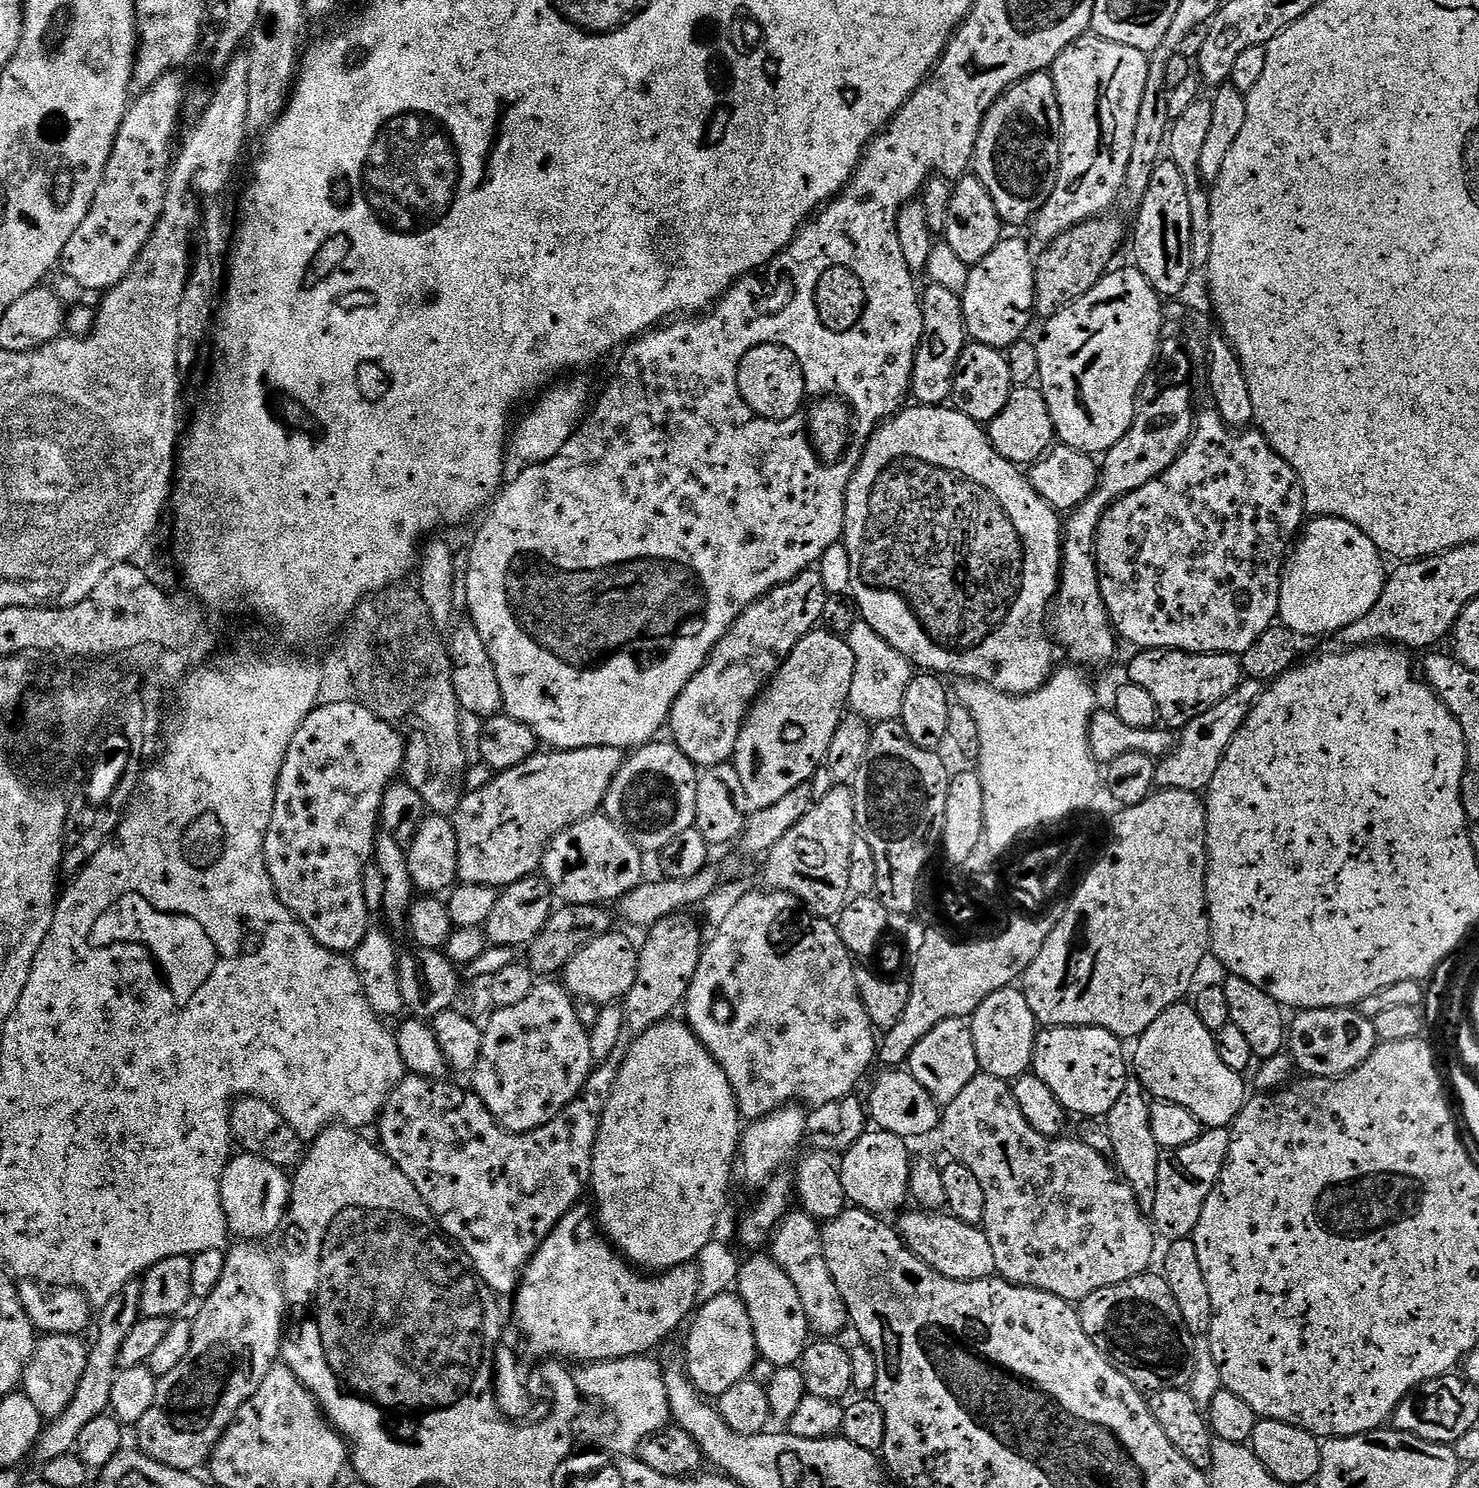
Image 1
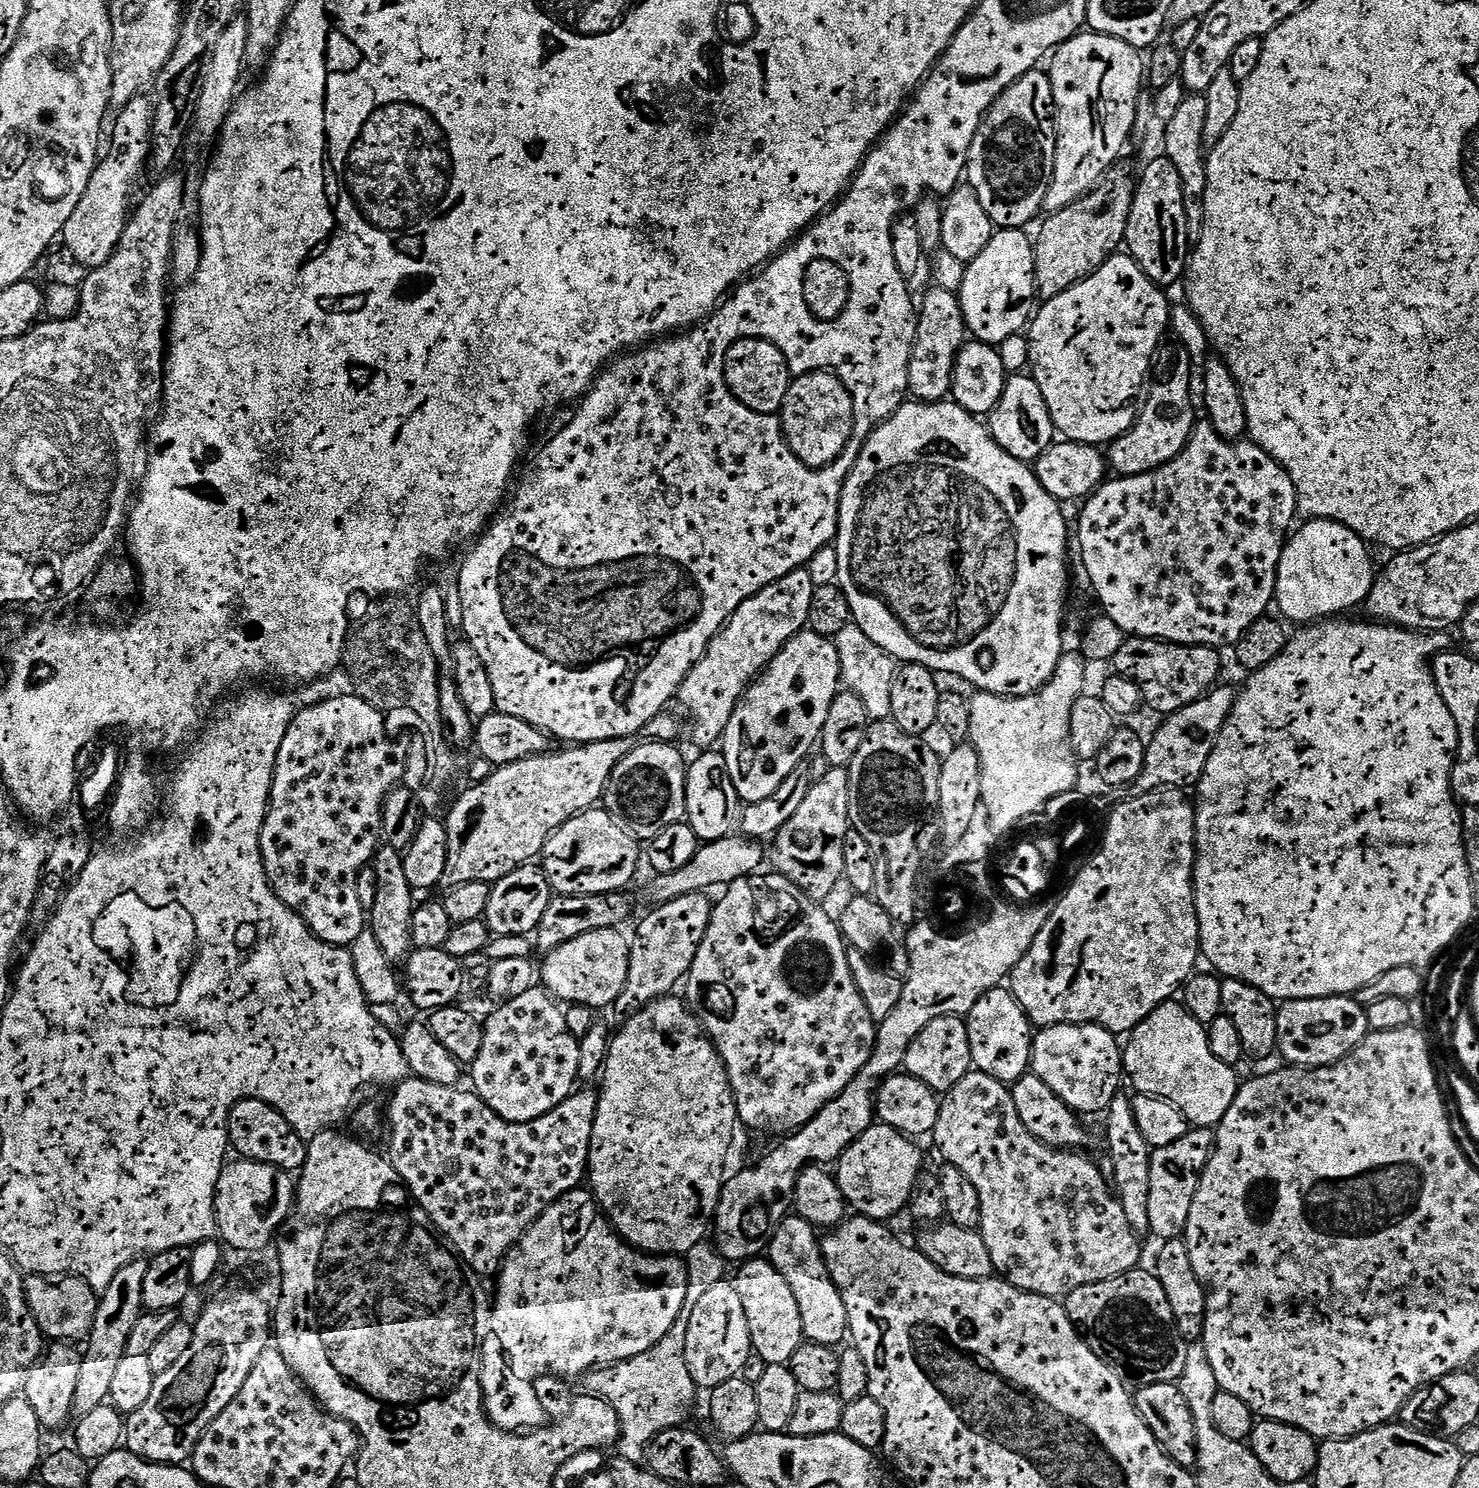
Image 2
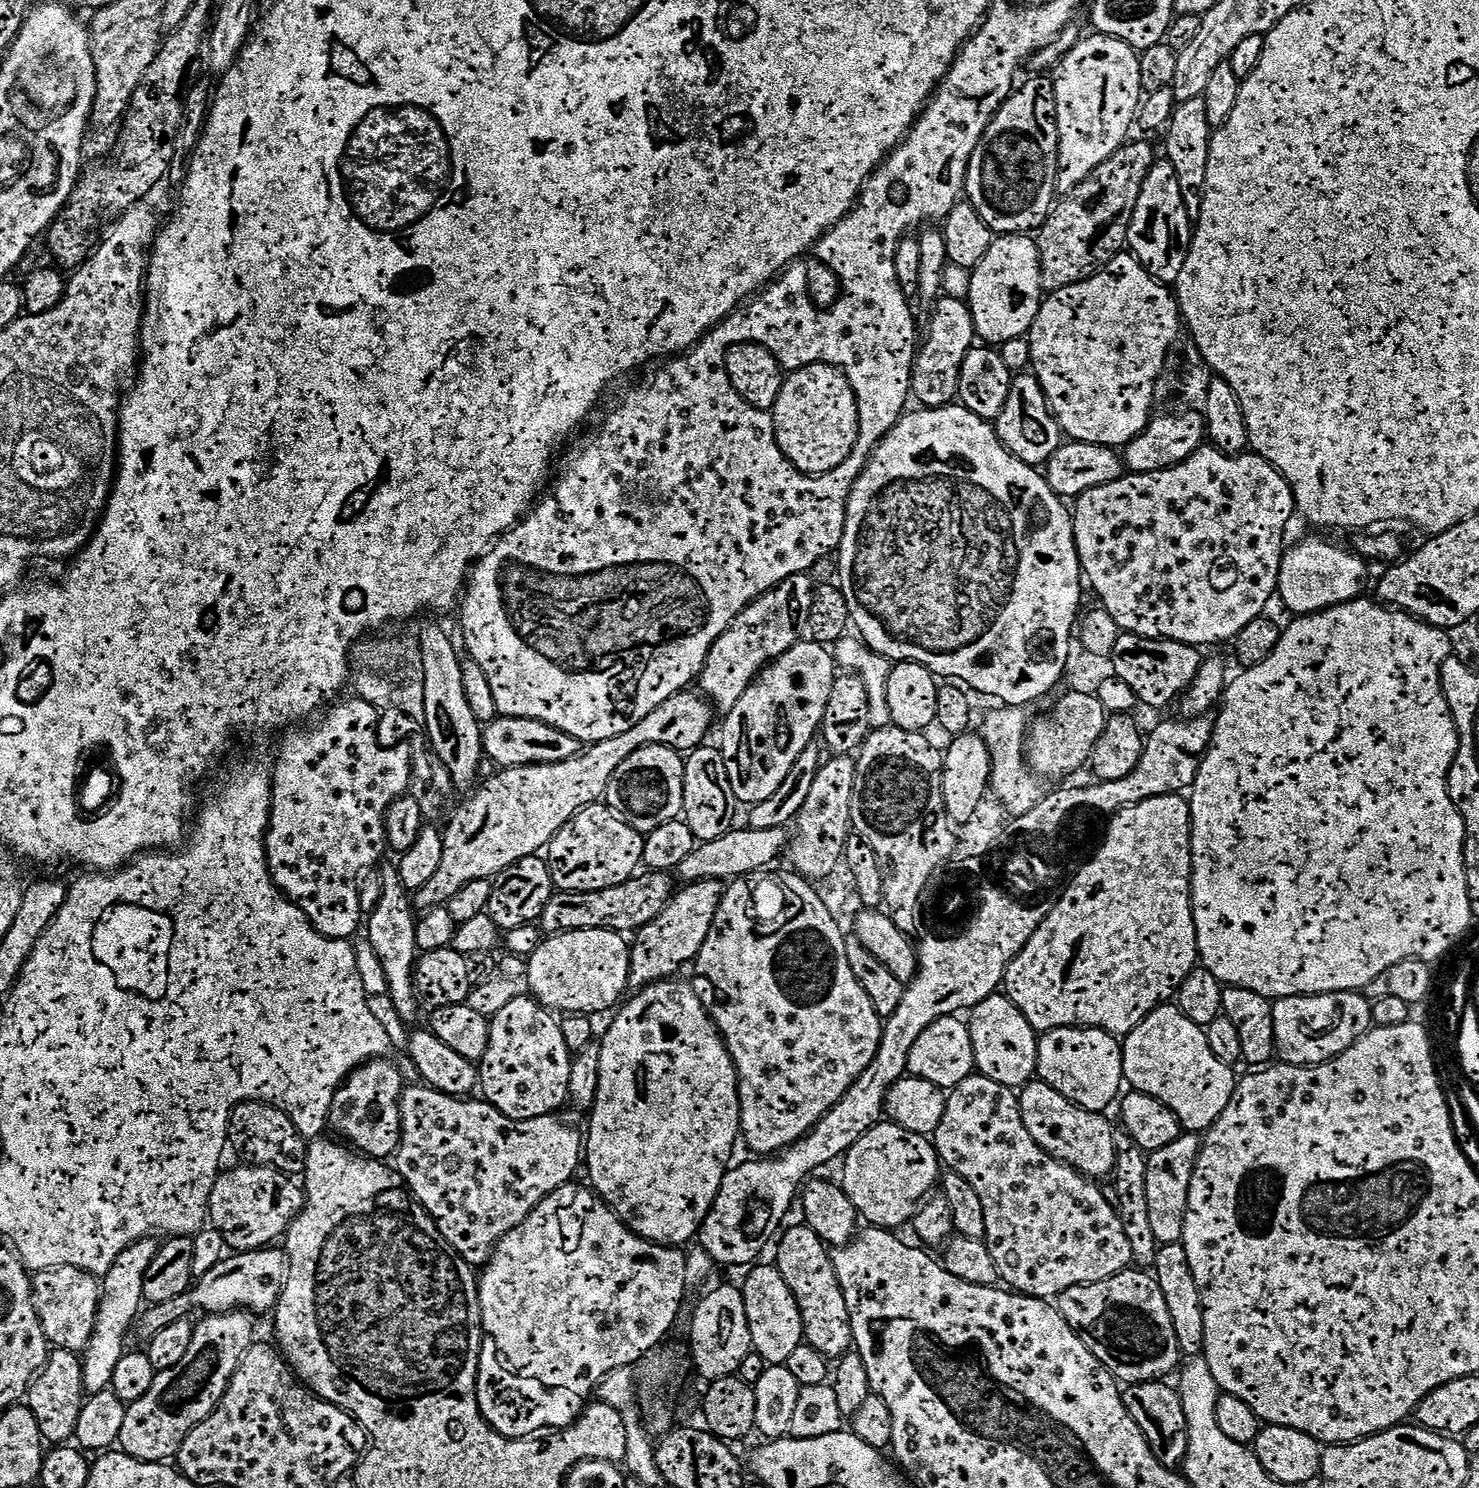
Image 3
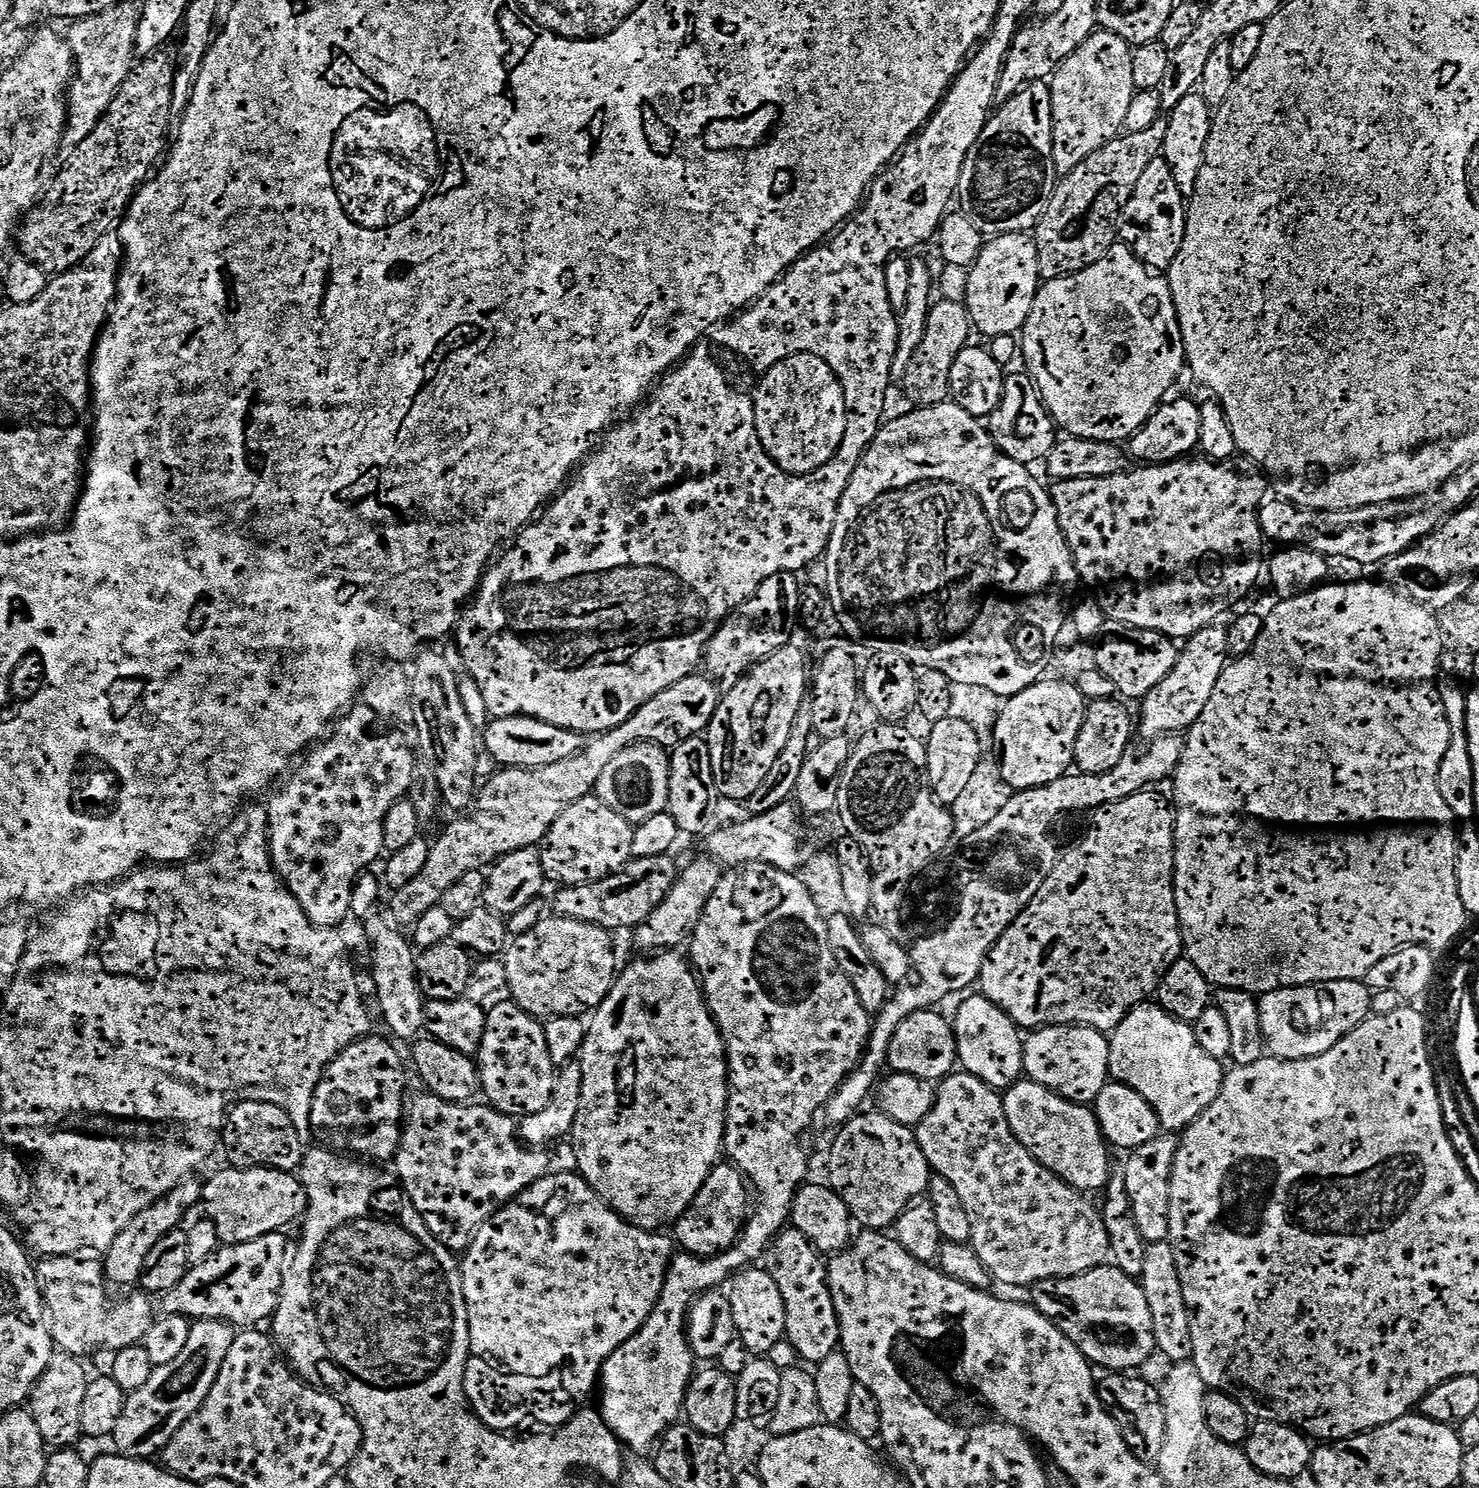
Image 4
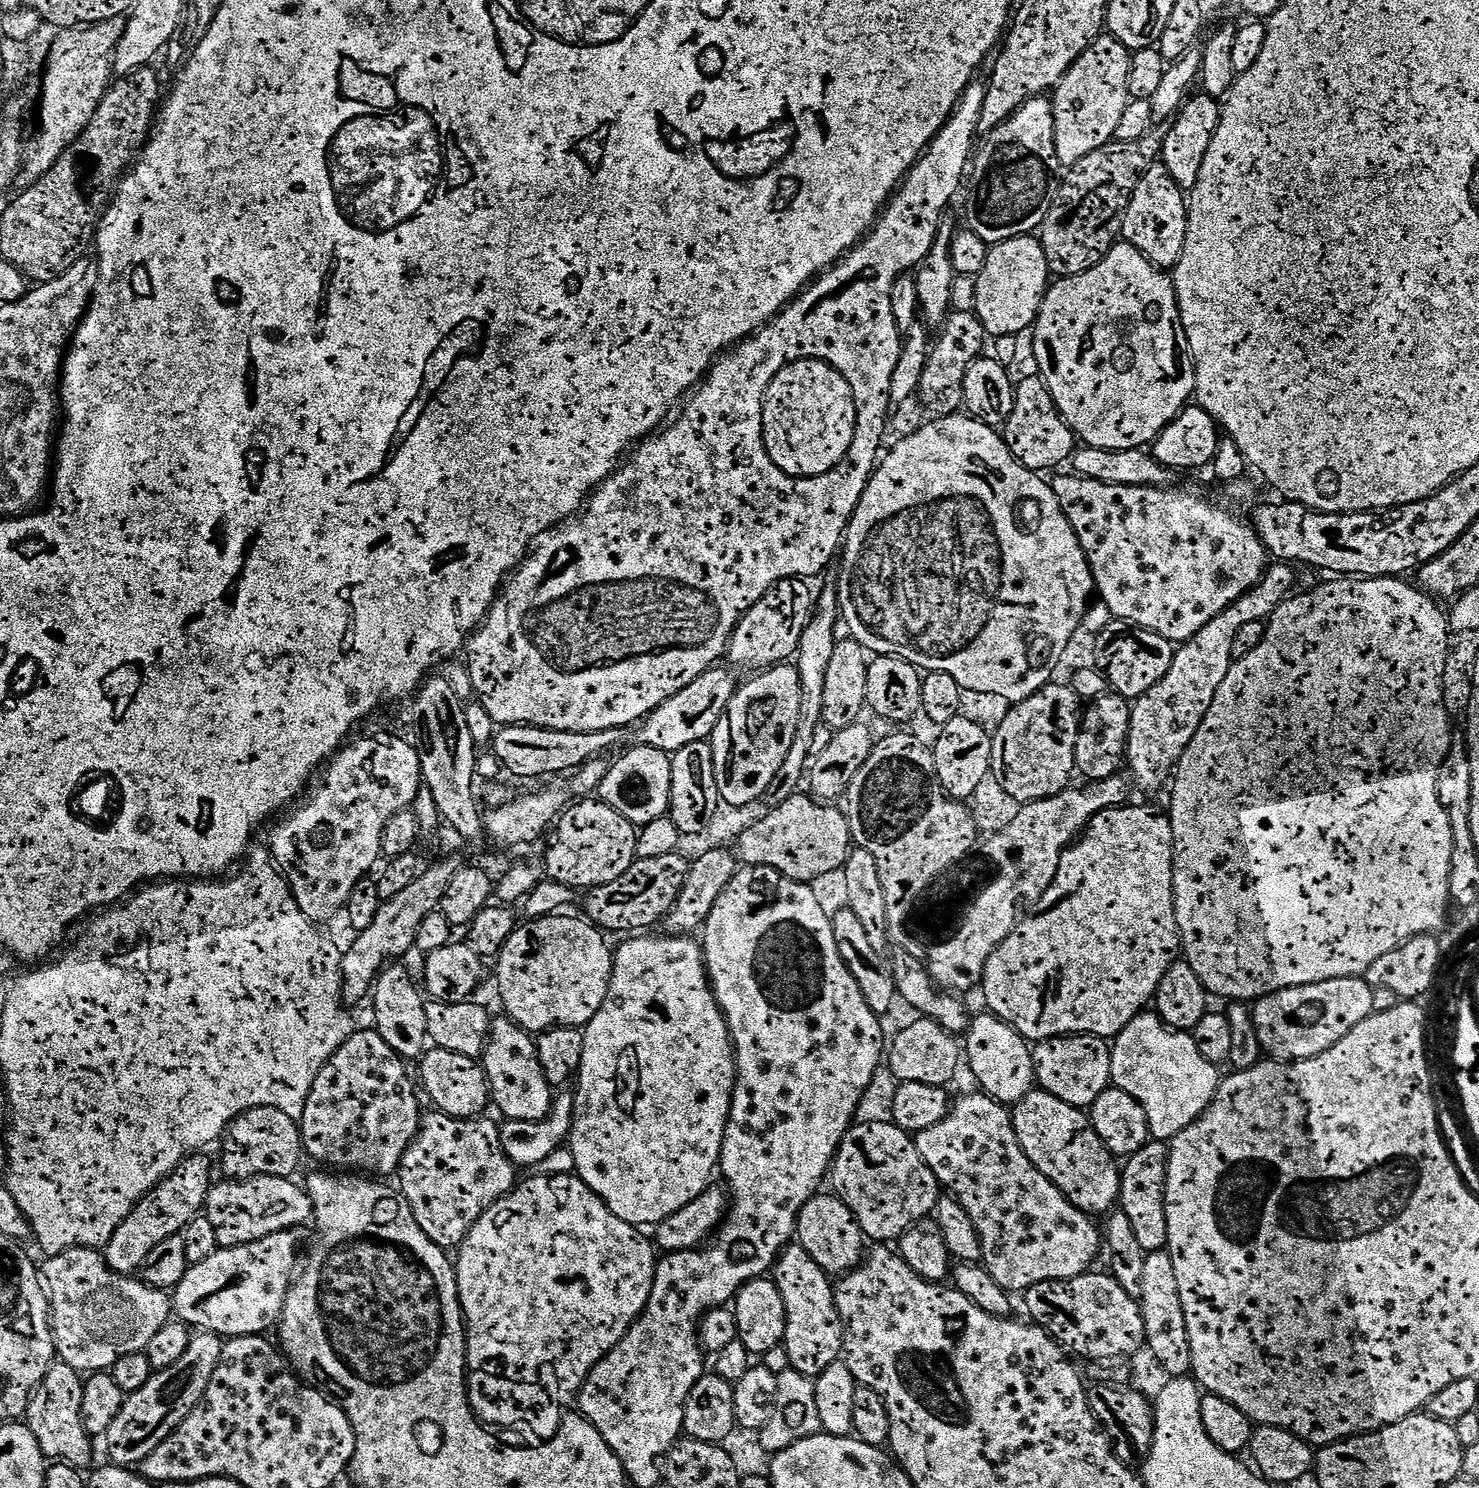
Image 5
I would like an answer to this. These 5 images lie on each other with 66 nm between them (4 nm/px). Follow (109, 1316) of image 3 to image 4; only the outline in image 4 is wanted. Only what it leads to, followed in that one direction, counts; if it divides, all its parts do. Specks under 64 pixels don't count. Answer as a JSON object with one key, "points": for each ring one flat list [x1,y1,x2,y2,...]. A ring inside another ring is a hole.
{"points":[[199,1185,181,1186,168,1193,160,1201,149,1203,148,1208,135,1213,132,1222,124,1229,123,1236,113,1242,105,1253,105,1277,111,1285,130,1286,136,1285,143,1279,143,1273,148,1267,151,1255,159,1247,160,1241,165,1236,171,1235,175,1228,184,1218,190,1206,198,1204,202,1198,202,1190]]}

